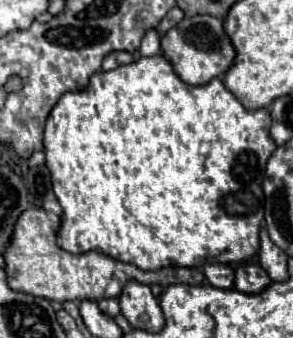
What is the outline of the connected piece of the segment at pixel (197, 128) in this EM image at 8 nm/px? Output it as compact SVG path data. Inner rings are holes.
M162 54L152 58L140 58L138 62L118 66L110 72L98 72L90 78L90 84L82 92L68 92L64 94L56 106L52 108L46 120L44 132L44 148L46 148L46 166L52 172L52 186L54 194L64 208L62 226L58 232L60 248L82 254L90 250L98 250L108 254L120 262L128 262L138 266L140 270L160 270L166 266L186 266L186 268L202 268L204 264L240 264L252 258L258 252L258 232L264 218L264 168L270 154L276 150L274 140L270 138L270 112L256 110L248 112L232 92L224 86L220 78L204 86L190 86L178 78L170 60Z

